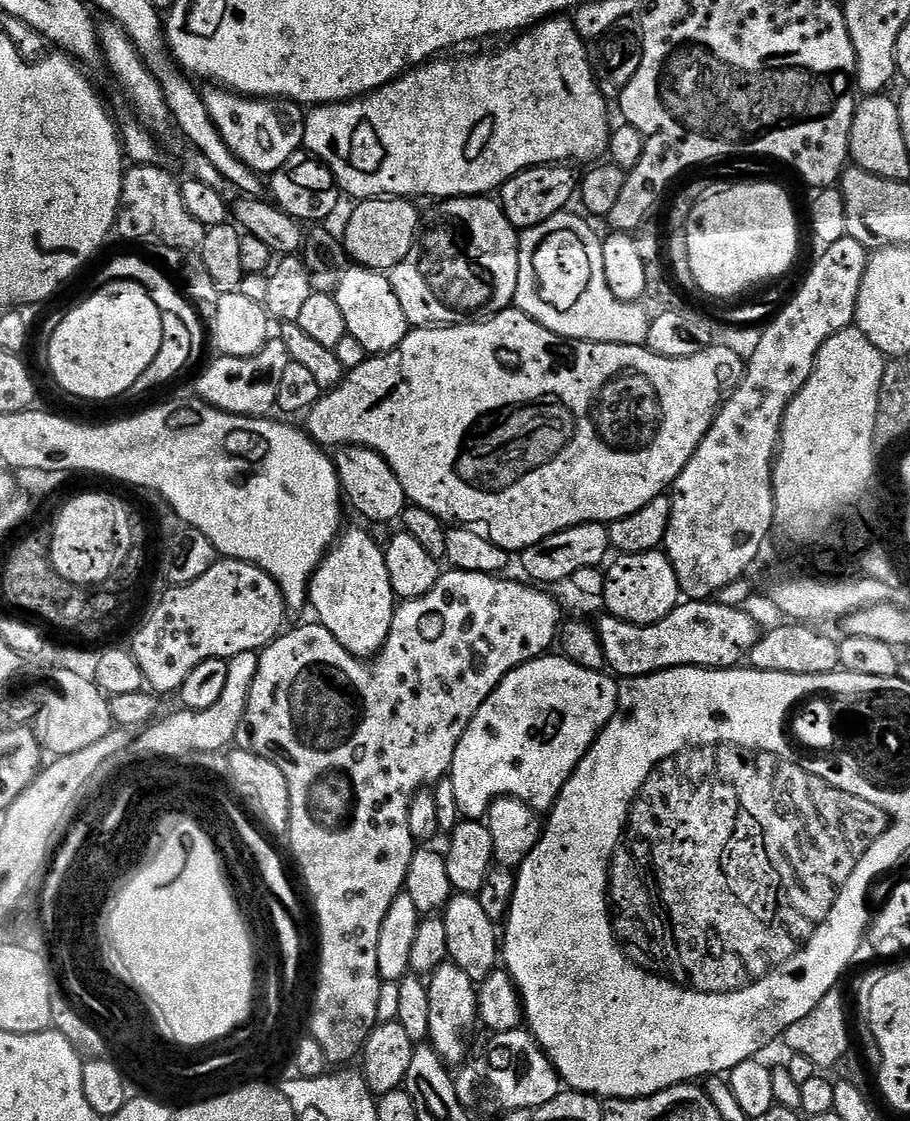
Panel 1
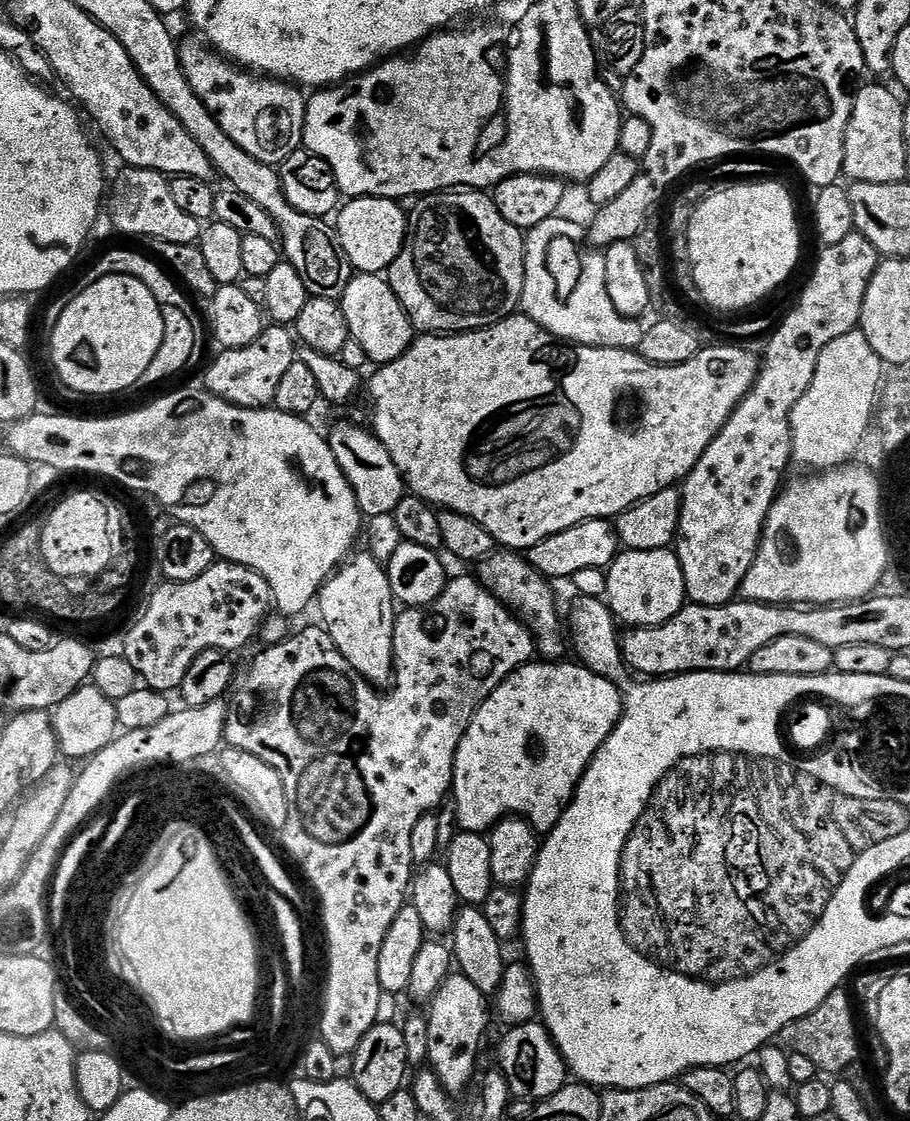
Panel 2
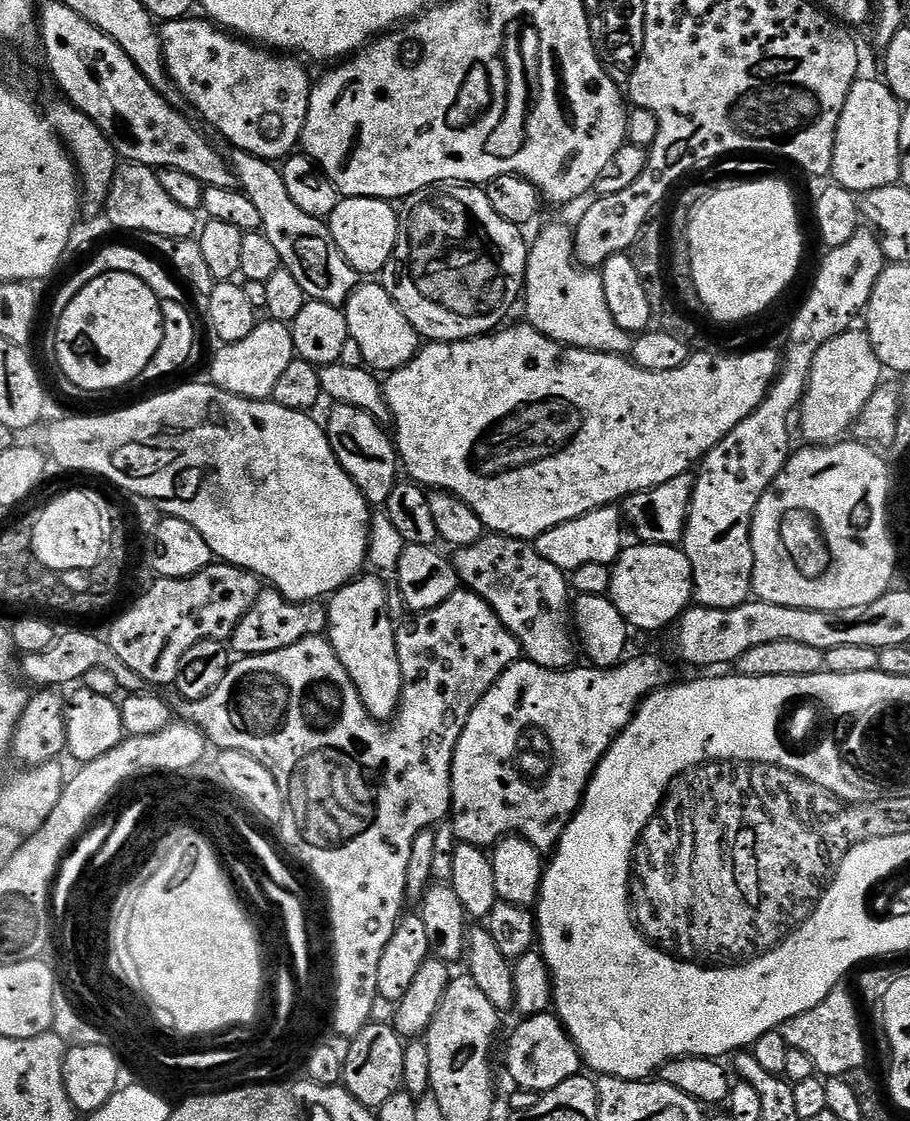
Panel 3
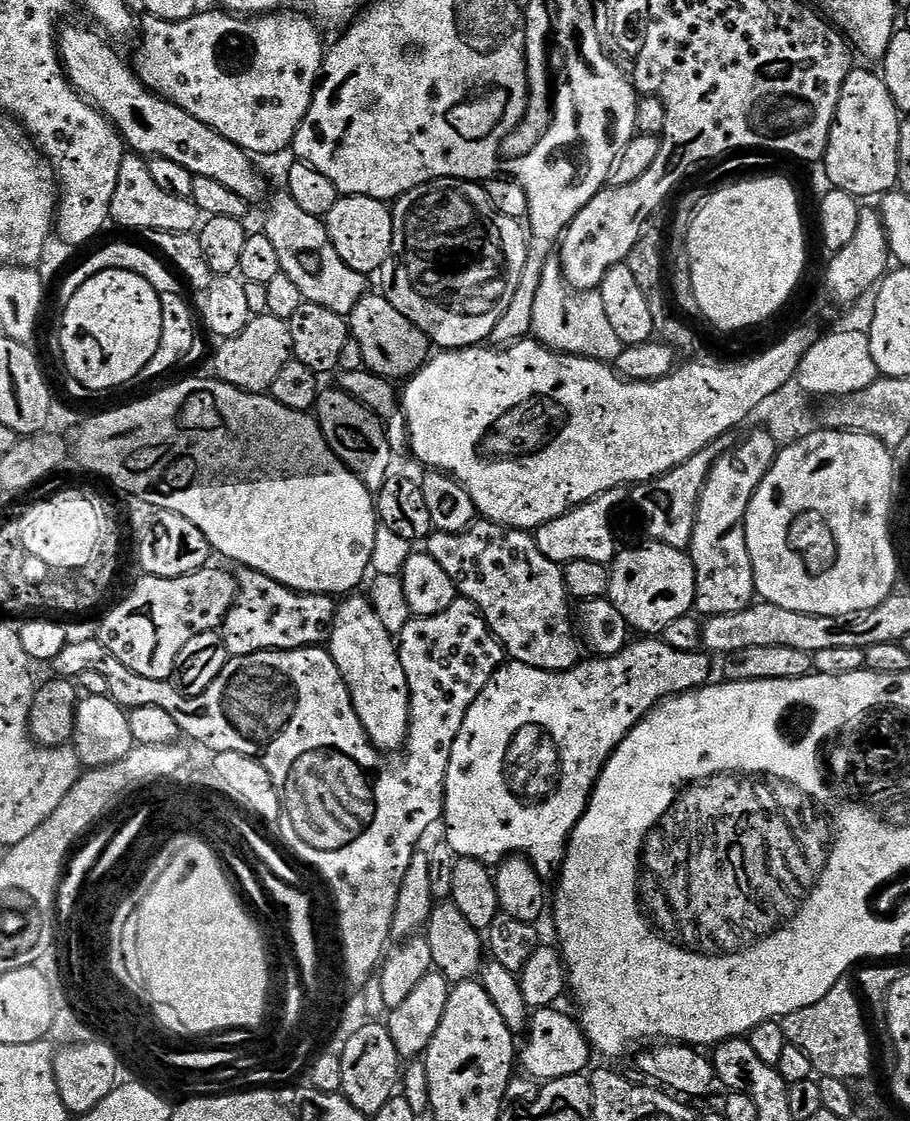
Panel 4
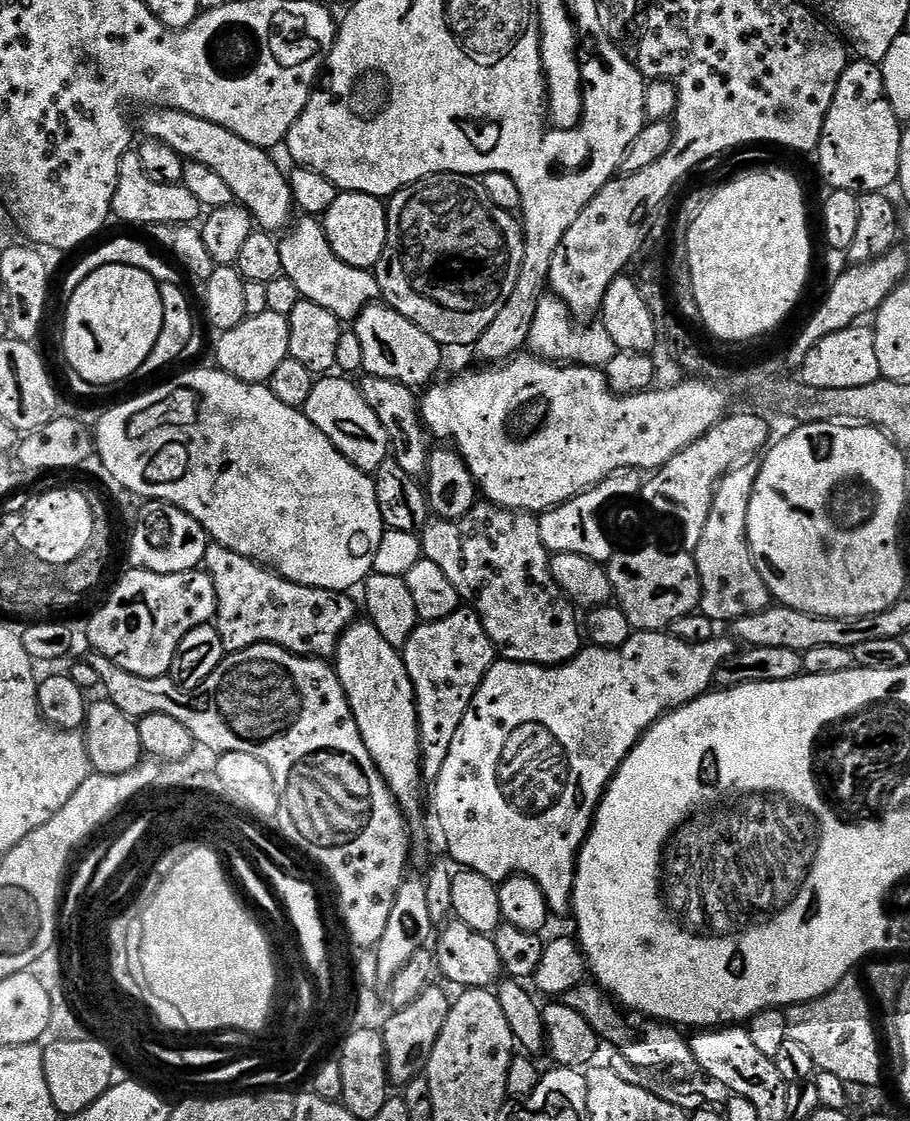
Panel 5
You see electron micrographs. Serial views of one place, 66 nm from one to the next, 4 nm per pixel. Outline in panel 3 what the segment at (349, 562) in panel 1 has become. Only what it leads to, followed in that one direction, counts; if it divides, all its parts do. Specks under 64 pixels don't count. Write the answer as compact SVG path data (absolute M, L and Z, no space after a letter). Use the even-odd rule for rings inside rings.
M361 575L332 593L326 604L326 639L338 654L338 662L346 666L346 674L350 674L366 710L375 720L388 722L400 708L404 679L396 645L397 625L392 624L388 613L388 592L380 581L383 579L371 575Z

